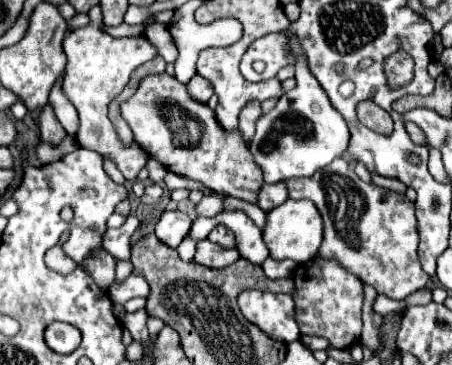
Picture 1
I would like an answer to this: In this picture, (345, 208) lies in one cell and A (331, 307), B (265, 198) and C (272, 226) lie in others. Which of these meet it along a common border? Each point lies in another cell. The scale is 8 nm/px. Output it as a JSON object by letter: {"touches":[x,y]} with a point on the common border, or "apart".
{"A":{"touches":[343,266]},"B":{"touches":[287,188]},"C":{"touches":[319,214]}}

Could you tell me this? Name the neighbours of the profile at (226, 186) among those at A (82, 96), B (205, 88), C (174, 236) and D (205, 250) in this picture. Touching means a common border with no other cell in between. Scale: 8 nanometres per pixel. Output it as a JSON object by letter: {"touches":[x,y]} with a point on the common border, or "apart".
{"A":{"touches":[141,147]},"B":{"touches":[193,98]},"C":"apart","D":"apart"}

